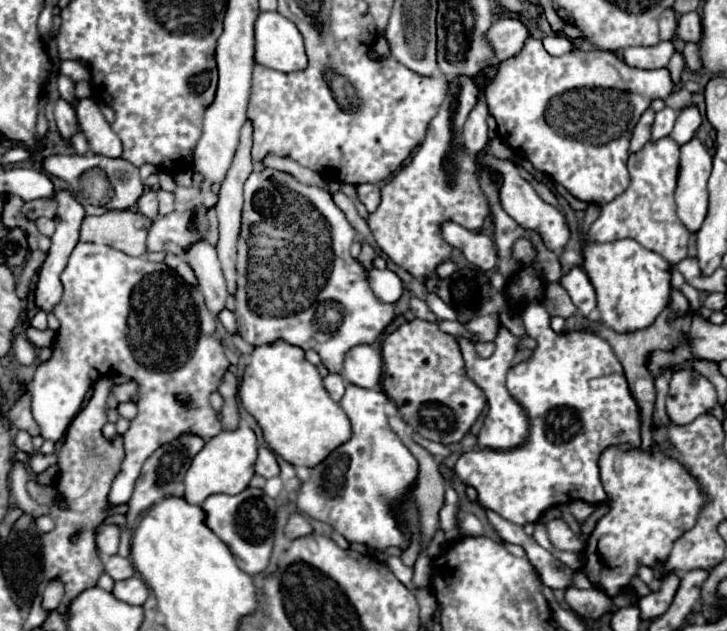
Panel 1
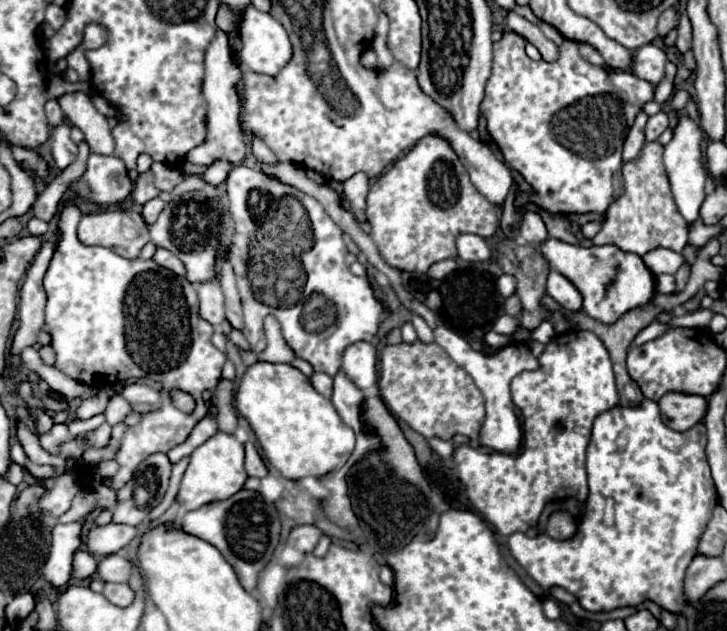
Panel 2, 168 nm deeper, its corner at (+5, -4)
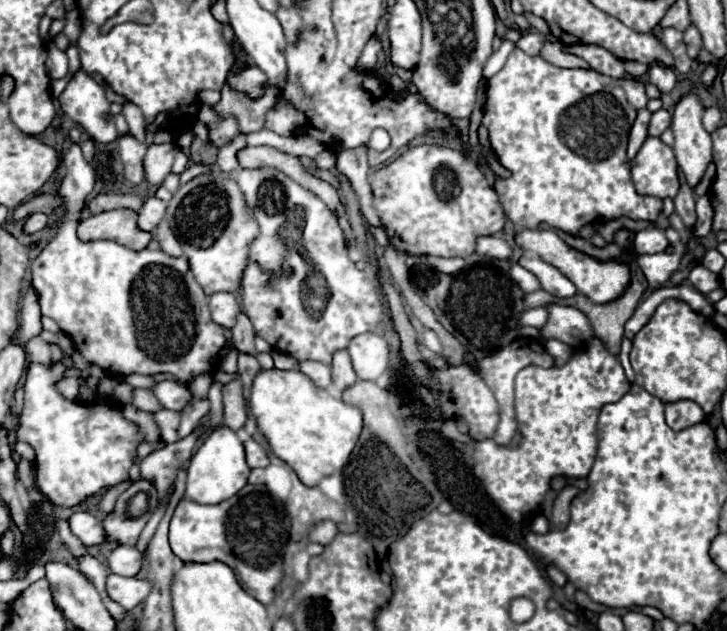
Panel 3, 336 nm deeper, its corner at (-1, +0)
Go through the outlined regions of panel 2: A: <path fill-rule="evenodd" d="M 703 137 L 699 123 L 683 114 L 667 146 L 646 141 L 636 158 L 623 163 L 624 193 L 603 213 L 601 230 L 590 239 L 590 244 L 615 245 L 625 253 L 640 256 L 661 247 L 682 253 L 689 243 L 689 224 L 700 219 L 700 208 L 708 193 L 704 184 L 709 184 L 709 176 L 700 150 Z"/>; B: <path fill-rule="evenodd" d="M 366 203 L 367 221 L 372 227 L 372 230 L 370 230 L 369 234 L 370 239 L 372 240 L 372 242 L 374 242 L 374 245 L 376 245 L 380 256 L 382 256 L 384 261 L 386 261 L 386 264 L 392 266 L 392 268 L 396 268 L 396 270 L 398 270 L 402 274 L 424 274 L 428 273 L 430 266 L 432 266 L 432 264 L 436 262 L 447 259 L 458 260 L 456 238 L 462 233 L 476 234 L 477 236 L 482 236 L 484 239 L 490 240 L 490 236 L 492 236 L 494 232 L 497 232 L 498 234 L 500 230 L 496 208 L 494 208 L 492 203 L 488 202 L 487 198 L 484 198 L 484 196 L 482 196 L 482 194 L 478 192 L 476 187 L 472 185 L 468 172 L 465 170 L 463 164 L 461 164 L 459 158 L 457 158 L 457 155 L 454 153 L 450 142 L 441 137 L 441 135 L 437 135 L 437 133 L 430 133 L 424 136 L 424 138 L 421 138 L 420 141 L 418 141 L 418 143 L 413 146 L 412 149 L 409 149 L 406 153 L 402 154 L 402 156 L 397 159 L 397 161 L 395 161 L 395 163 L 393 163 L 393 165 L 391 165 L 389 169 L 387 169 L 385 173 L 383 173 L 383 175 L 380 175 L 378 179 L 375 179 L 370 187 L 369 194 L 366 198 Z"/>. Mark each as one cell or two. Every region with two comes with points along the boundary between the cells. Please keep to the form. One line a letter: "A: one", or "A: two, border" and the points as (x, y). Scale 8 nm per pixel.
A: two, border (665, 146), (662, 152), (662, 162), (669, 182), (670, 193), (677, 211), (688, 225)
B: one

